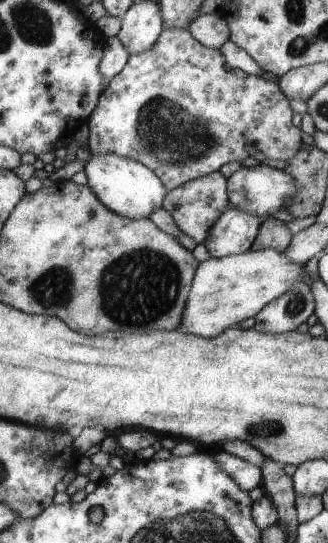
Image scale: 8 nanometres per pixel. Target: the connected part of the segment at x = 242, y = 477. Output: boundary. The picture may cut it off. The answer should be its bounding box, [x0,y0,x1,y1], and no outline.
[213,449,263,492]

